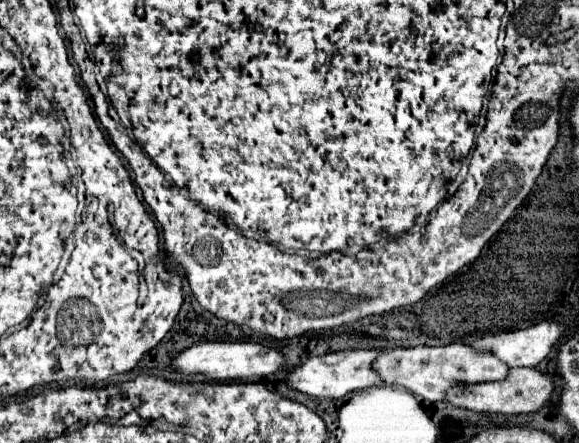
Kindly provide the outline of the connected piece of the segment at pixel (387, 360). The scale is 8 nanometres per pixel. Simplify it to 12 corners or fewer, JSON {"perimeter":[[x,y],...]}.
{"perimeter":[[464,343],[384,351],[374,369],[424,401],[510,367]]}

